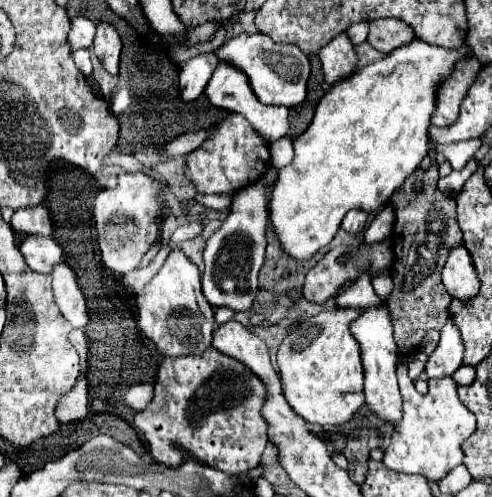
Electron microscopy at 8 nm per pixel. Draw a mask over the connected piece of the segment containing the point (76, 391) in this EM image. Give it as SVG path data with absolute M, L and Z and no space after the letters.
M84 375L76 379L76 385L72 391L60 397L60 403L56 405L56 417L60 423L70 423L84 419L88 415L88 381Z

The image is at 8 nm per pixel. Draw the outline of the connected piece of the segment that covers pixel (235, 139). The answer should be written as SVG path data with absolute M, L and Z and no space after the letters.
M228 113L218 127L208 131L208 139L186 155L184 173L202 195L230 195L256 183L270 167L270 145L252 125L236 113Z

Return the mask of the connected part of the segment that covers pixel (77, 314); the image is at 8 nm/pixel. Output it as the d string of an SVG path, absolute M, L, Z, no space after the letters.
M56 263L52 277L54 277L54 299L64 319L72 327L86 327L88 323L86 299L78 287L74 271L66 263Z

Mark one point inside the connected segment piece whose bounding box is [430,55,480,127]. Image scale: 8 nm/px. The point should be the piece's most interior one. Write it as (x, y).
(449, 95)

